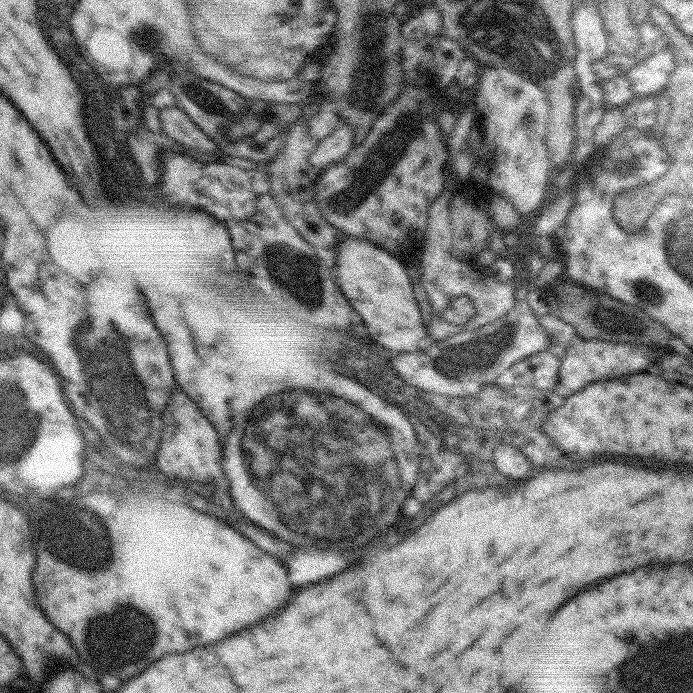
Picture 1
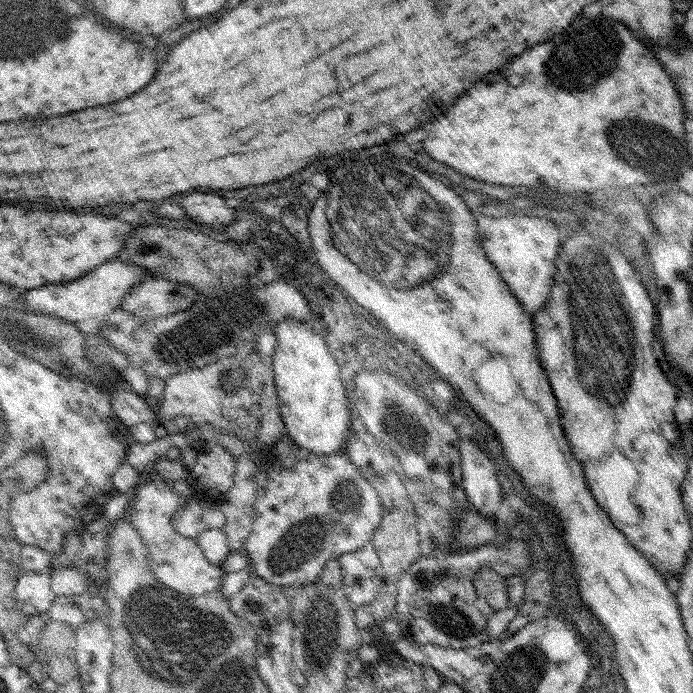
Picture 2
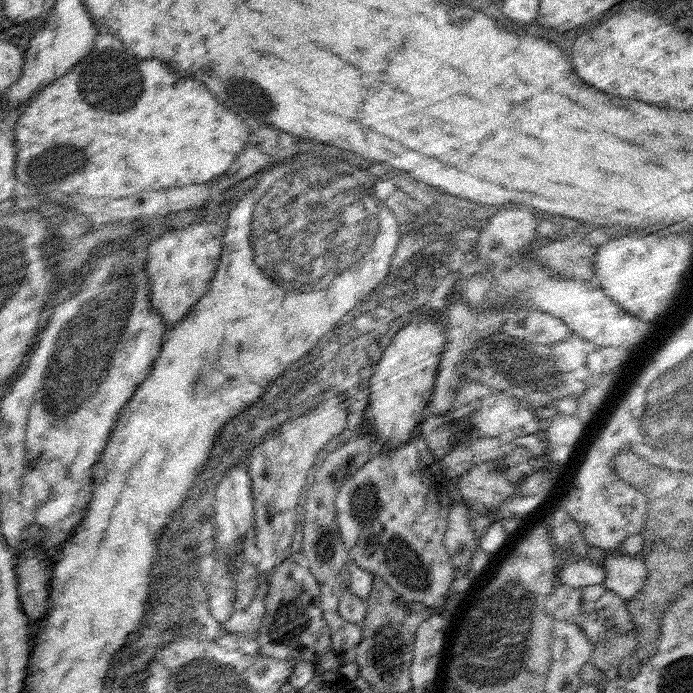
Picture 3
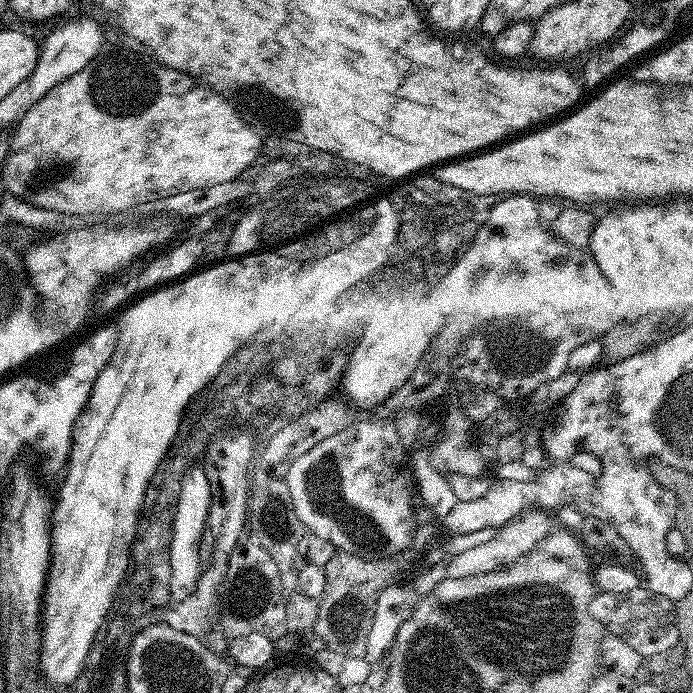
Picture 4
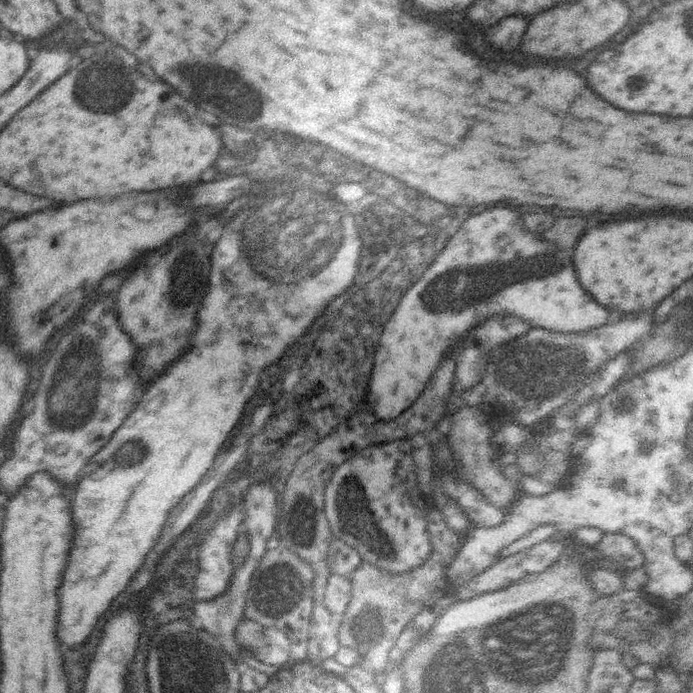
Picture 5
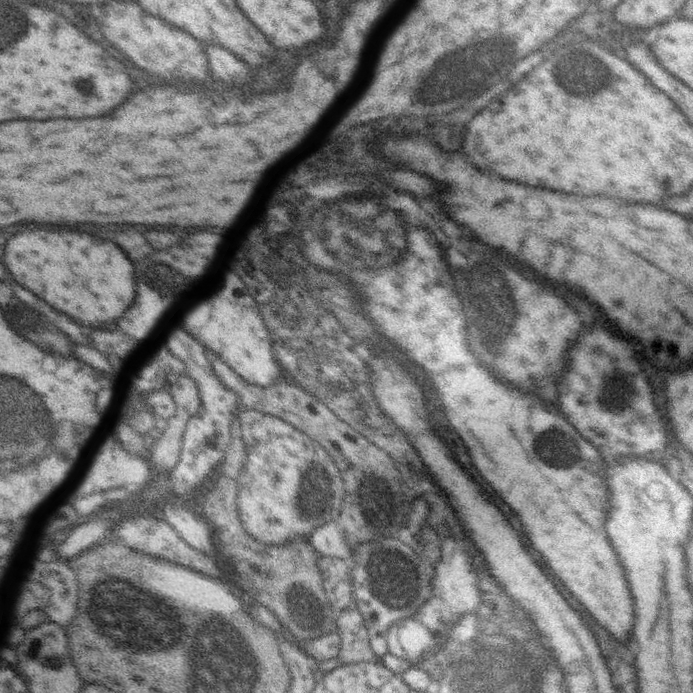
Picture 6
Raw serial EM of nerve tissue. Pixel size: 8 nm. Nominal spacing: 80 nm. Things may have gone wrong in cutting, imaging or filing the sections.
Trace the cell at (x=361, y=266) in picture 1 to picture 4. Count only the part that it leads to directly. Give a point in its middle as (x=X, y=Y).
(x=515, y=254)

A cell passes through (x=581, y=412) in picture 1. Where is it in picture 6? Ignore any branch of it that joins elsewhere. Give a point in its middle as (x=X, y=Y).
(x=85, y=277)

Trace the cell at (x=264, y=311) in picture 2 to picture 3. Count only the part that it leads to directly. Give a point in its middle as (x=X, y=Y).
(x=539, y=375)

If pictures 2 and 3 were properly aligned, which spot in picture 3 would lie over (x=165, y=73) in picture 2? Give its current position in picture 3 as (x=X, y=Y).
(x=560, y=66)

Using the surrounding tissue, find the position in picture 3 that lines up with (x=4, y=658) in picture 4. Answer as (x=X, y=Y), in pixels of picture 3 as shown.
(x=15, y=680)

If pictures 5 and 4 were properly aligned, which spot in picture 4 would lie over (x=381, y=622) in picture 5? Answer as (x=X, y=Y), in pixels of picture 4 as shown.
(x=361, y=602)

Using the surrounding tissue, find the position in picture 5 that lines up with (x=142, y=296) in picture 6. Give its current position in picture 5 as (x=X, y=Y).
(x=573, y=283)

